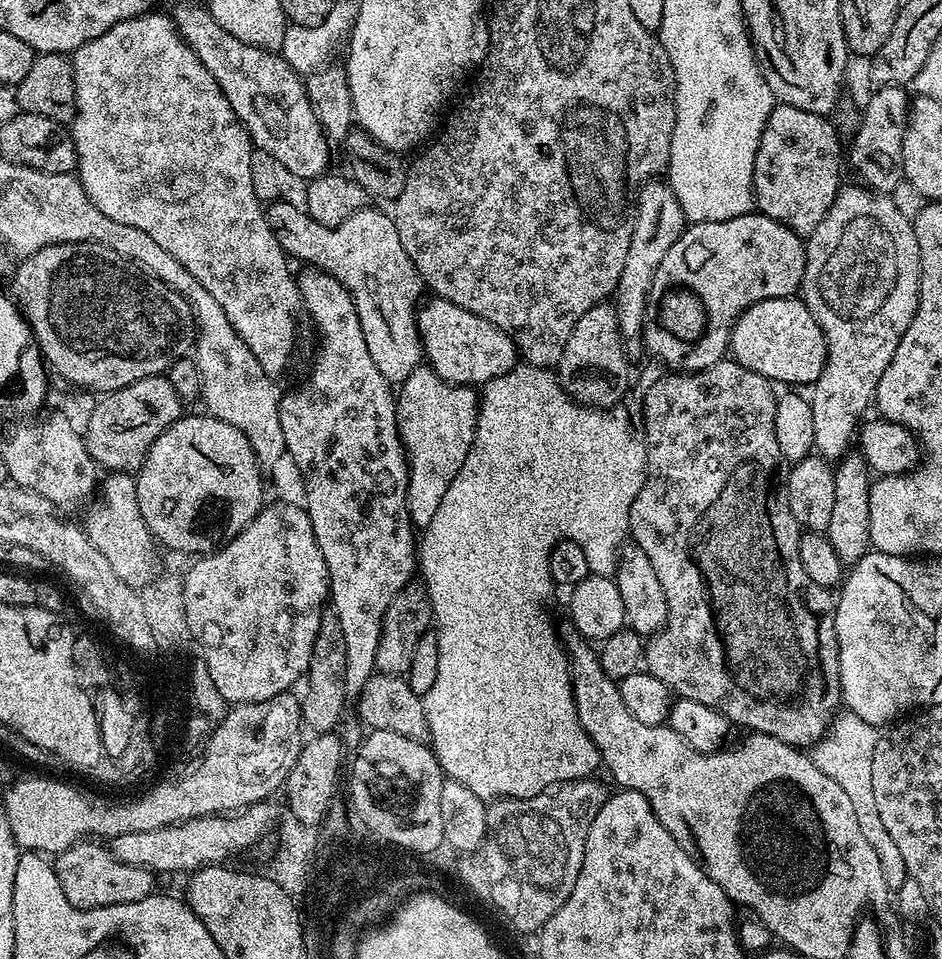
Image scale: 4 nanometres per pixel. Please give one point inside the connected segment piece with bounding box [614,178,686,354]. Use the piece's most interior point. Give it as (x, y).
(658, 222)

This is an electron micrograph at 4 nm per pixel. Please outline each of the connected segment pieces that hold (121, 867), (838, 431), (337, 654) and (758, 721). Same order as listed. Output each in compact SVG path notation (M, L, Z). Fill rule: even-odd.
M77 842L55 857L56 881L58 886L62 886L62 894L66 894L70 906L78 906L82 910L94 910L102 906L118 906L126 902L138 902L142 898L153 895L153 873L147 872L145 868L126 866L122 862L118 862L118 858L114 858L111 851L105 845L103 848L100 844L104 845L100 842Z
M856 184L850 185L849 188L848 185L841 187L840 192L830 206L830 210L826 210L826 218L822 218L822 222L818 222L818 226L813 228L812 233L806 237L804 246L806 266L804 267L802 299L804 305L810 310L810 314L814 314L814 318L819 322L822 334L826 338L826 346L828 347L822 374L810 388L810 399L814 410L815 451L829 462L839 461L840 457L847 456L853 447L854 437L862 424L860 415L867 408L871 409L873 407L878 382L882 378L882 374L886 374L886 366L890 366L890 358L894 358L894 350L898 350L898 342L902 342L902 334L906 334L906 326L910 326L910 322L918 310L918 298L920 297L920 251L918 250L918 238L912 229L909 213L904 213L892 201L893 197L891 195L873 192L867 186Z
M325 618L320 622L320 633L316 639L316 645L312 651L312 657L310 658L310 666L302 681L302 689L304 688L304 694L299 697L299 711L301 719L305 725L308 724L312 727L313 733L319 734L321 732L332 732L333 729L345 719L346 713L344 713L344 700L348 696L346 690L346 642L342 642L342 630L335 619Z
M722 358L714 366L710 366L701 372L676 372L675 374L664 375L668 376L658 377L644 392L644 432L642 428L642 436L646 441L648 450L648 469L646 470L646 478L642 482L642 490L638 490L638 498L634 498L634 506L630 506L630 518L628 519L628 530L631 539L642 550L646 550L646 558L650 558L650 563L654 566L655 572L658 573L658 582L662 582L662 591L666 593L666 606L668 607L668 620L664 623L664 627L645 643L644 664L646 665L646 671L659 680L671 682L673 685L675 685L674 683L680 684L679 695L683 699L702 702L706 706L716 708L733 725L741 724L742 727L748 728L744 730L749 733L761 732L767 736L778 738L787 744L792 744L795 748L801 750L811 749L824 737L829 724L832 722L832 717L836 715L842 704L840 694L840 651L838 650L838 638L836 637L836 600L829 589L818 586L818 582L813 582L810 579L806 574L804 563L800 557L802 529L794 518L794 514L790 514L786 476L783 471L780 473L782 457L778 450L778 437L774 435L774 410L776 409L777 393L775 391L772 392L772 388L774 389L773 381L767 380L762 374L754 374L754 370L746 370L746 366L742 366L737 360L731 358Z

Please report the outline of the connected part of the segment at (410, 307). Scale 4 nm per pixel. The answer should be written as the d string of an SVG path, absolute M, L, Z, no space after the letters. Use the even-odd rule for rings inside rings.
M275 200L267 205L266 215L268 218L268 225L270 225L272 227L272 231L275 232L276 238L282 246L285 256L291 258L293 261L304 260L300 262L314 268L320 268L324 272L328 272L334 278L338 278L338 282L342 282L342 286L350 294L350 298L354 302L354 310L358 314L358 322L362 326L362 338L366 338L366 350L370 350L370 358L374 358L374 366L378 366L378 370L382 370L382 378L386 378L389 384L393 386L403 384L404 379L418 367L422 360L420 335L416 329L416 313L418 311L418 305L422 300L420 291L425 291L426 285L424 281L421 280L418 270L410 258L410 254L406 254L406 246L402 246L402 238L398 238L398 230L396 229L395 219L393 219L389 213L387 216L386 213L379 212L376 208L365 206L363 208L359 208L354 214L350 214L350 218L346 218L342 222L338 222L338 226L331 228L330 226L322 226L318 222L314 222L314 218L310 218L305 209L292 206L288 204L288 202L280 200Z

